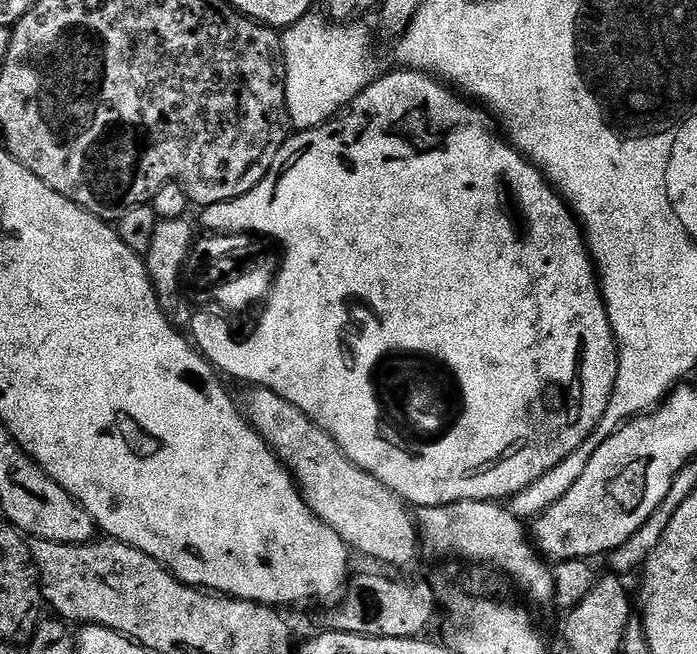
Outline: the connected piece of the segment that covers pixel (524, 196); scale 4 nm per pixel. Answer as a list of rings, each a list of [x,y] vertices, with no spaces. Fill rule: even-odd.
[[[401,67],[399,71],[388,72],[385,76],[384,73],[377,75],[371,84],[367,84],[352,99],[347,108],[329,120],[327,124],[320,124],[316,128],[306,128],[289,135],[278,150],[270,170],[264,175],[262,182],[258,182],[258,186],[254,186],[254,190],[233,200],[209,204],[201,211],[204,213],[201,214],[200,220],[209,228],[207,230],[209,233],[228,234],[232,239],[232,256],[228,256],[228,260],[220,260],[220,264],[216,264],[216,272],[212,272],[212,280],[216,280],[216,292],[212,292],[212,304],[208,304],[208,308],[197,307],[195,309],[190,325],[190,339],[200,355],[206,357],[212,363],[213,368],[223,373],[225,377],[233,376],[236,380],[245,380],[248,386],[268,388],[274,394],[286,398],[286,402],[298,406],[298,410],[302,410],[302,414],[310,417],[319,428],[326,430],[326,434],[330,434],[330,438],[334,438],[334,442],[338,442],[340,449],[348,455],[353,463],[367,474],[378,478],[378,481],[384,483],[409,505],[422,509],[453,504],[459,500],[504,502],[516,496],[526,486],[530,486],[530,482],[542,478],[542,474],[554,470],[554,466],[558,466],[558,462],[562,462],[562,458],[574,454],[574,450],[578,450],[585,438],[598,426],[598,422],[606,414],[606,406],[610,402],[614,382],[618,378],[616,339],[612,333],[610,318],[606,314],[604,296],[600,293],[600,281],[592,263],[592,255],[588,253],[588,241],[584,239],[584,229],[580,227],[575,212],[565,204],[563,196],[549,184],[532,161],[526,159],[518,148],[512,147],[499,131],[494,130],[489,117],[475,103],[469,102],[463,95],[453,91],[445,81],[430,76],[427,72],[418,72],[405,67]],[[244,227],[252,227],[252,232],[256,232],[256,244],[248,244],[248,236],[244,236]],[[260,232],[264,232],[264,236],[274,234],[278,250],[275,248],[268,252],[268,248],[264,248],[264,244],[260,244]],[[232,284],[240,284],[240,288],[244,288],[244,296],[263,297],[264,307],[259,318],[260,333],[245,332],[245,330],[232,332],[232,328],[244,329],[249,324],[247,320],[240,320],[240,324],[236,324],[236,316],[232,316],[232,312],[236,312],[236,300],[232,300],[232,296],[228,296],[228,292],[232,292]]]

